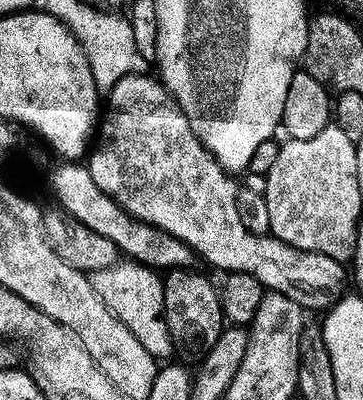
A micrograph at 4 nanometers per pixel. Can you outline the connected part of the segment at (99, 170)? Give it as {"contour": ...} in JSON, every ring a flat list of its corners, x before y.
{"contour":[[145,75,124,76,107,89,109,97,103,100,99,131,87,156,87,167,91,178,95,178,95,186,99,186,99,190,111,197,128,216,179,238,179,242,196,252,202,261,206,260,213,268,222,268,222,273,251,274,251,278,259,278,265,289,291,298,291,302,303,310,332,308,346,291,346,265,325,254,301,252,271,234,247,230,237,213,238,181,233,181,236,179,205,149,203,142,199,142,195,130,191,130,191,122,160,79,156,75]]}

